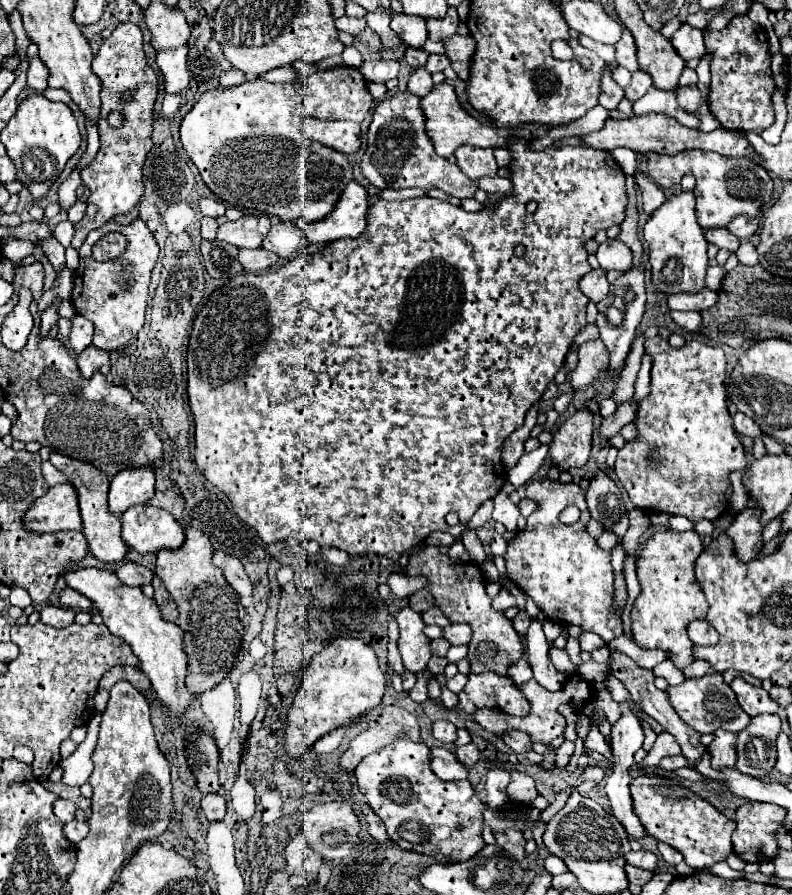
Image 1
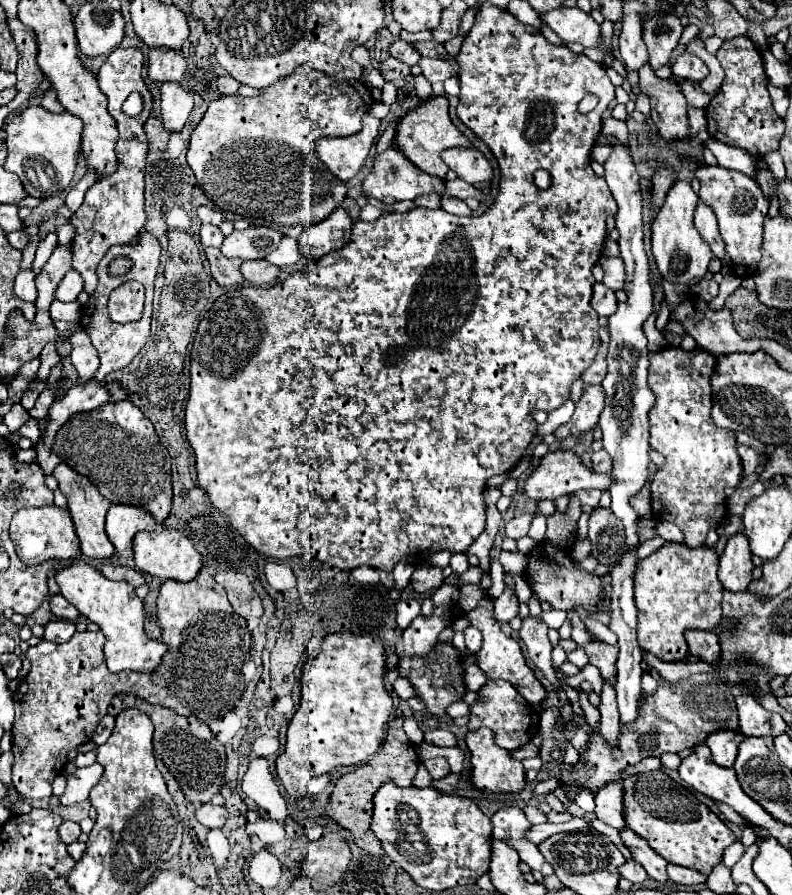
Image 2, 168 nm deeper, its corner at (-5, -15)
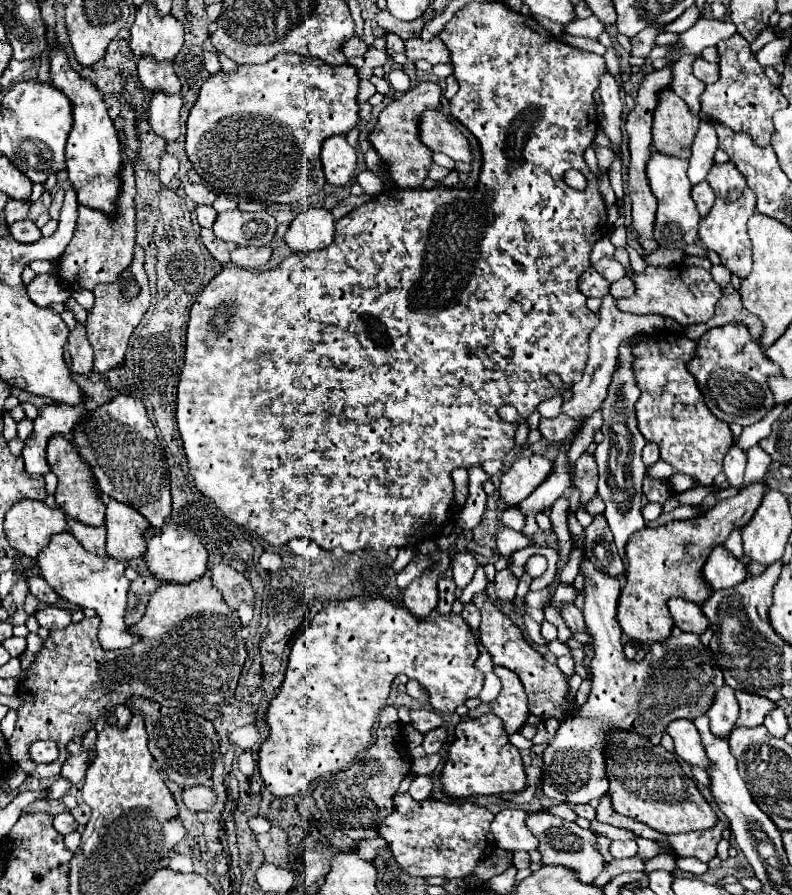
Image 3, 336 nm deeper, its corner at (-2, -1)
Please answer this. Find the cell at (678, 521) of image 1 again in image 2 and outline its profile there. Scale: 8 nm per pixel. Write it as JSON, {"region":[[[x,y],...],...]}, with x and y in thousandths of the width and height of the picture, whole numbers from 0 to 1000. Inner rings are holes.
{"region":[[[828,582],[828,587],[826,587],[826,591],[828,591],[828,596],[838,602],[838,604],[854,604],[854,607],[864,607],[864,598],[861,598],[861,593],[851,587],[851,584],[843,584],[843,582]]]}

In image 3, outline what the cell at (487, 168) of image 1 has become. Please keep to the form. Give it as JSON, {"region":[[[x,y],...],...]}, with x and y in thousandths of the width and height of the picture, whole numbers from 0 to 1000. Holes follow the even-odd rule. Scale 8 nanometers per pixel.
{"region":[[[542,124],[532,131],[532,158],[547,166],[567,173],[572,180],[597,182],[597,166],[590,153],[557,126]]]}

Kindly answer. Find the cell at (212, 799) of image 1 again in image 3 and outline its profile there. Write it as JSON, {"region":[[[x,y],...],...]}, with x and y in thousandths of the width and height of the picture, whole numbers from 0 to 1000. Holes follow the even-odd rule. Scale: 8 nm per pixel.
{"region":[[[249,877],[241,882],[231,882],[231,897],[241,906],[266,906],[274,897],[274,888],[261,877]]]}

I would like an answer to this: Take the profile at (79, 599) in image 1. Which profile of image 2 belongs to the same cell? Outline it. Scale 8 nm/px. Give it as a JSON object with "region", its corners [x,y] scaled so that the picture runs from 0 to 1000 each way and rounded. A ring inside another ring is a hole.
{"region":[[[66,665],[63,669],[63,683],[73,689],[73,692],[83,692],[83,694],[96,694],[101,689],[98,680],[91,678],[78,665]]]}

